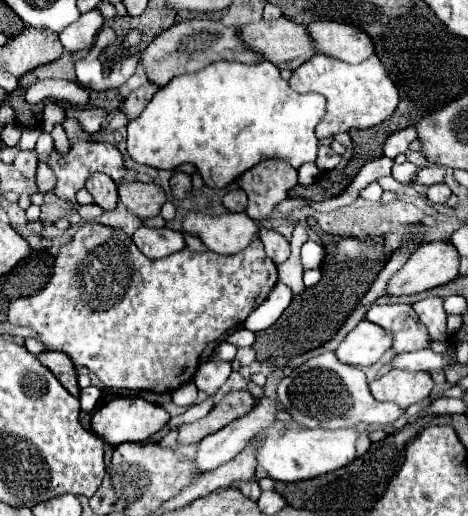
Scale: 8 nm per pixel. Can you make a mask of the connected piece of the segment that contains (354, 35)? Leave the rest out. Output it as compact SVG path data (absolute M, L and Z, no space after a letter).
M331 20L311 22L309 34L315 40L319 54L327 54L349 64L359 64L375 54L373 40L359 28L351 24L339 24Z

